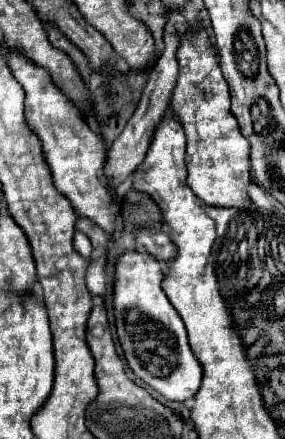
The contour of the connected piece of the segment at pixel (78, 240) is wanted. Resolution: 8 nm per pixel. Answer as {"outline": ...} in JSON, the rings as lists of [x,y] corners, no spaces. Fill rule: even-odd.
{"outline":[[[75,232],[75,238],[73,238],[73,246],[75,250],[85,258],[85,260],[91,260],[91,252],[93,252],[93,246],[91,246],[91,240],[83,234],[83,232]]]}

